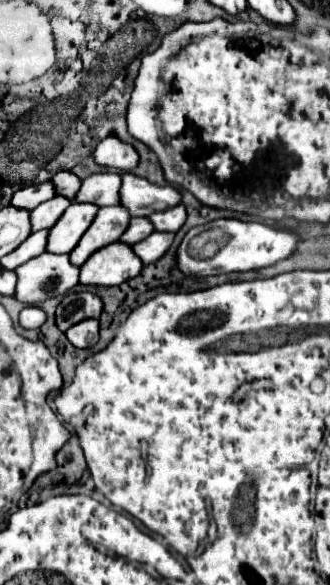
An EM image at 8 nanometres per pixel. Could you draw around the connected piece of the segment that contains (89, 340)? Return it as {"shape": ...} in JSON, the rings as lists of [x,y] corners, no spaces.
{"shape":[[[89,318],[85,322],[79,322],[77,326],[71,326],[67,330],[67,340],[75,348],[91,348],[91,346],[95,346],[97,340],[99,340],[99,322]]]}

